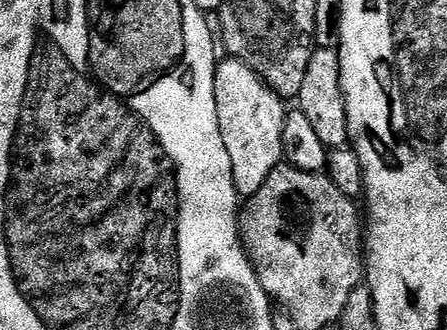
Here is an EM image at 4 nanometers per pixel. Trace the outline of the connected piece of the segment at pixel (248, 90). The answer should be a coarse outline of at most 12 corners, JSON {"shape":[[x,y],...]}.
{"shape":[[249,65],[215,68],[240,197],[284,162],[288,108]]}

